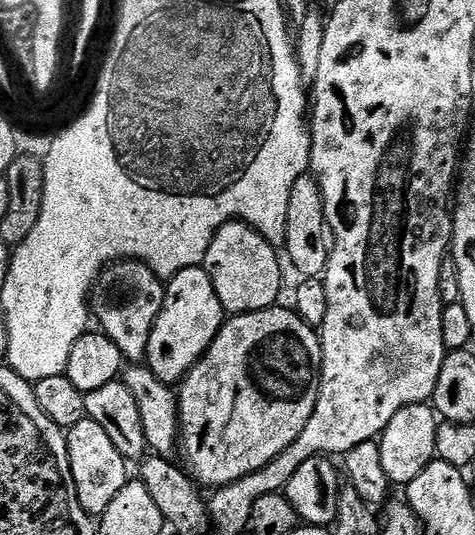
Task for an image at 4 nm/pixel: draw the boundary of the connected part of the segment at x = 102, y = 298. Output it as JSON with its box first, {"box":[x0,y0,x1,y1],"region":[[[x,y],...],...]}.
{"box":[89,260,164,361],"region":[[[120,260],[112,262],[100,272],[91,290],[89,308],[98,327],[113,342],[117,342],[117,350],[121,350],[124,361],[146,361],[149,350],[149,334],[153,334],[153,326],[157,322],[157,314],[161,314],[164,281],[148,264],[139,260]]]}

